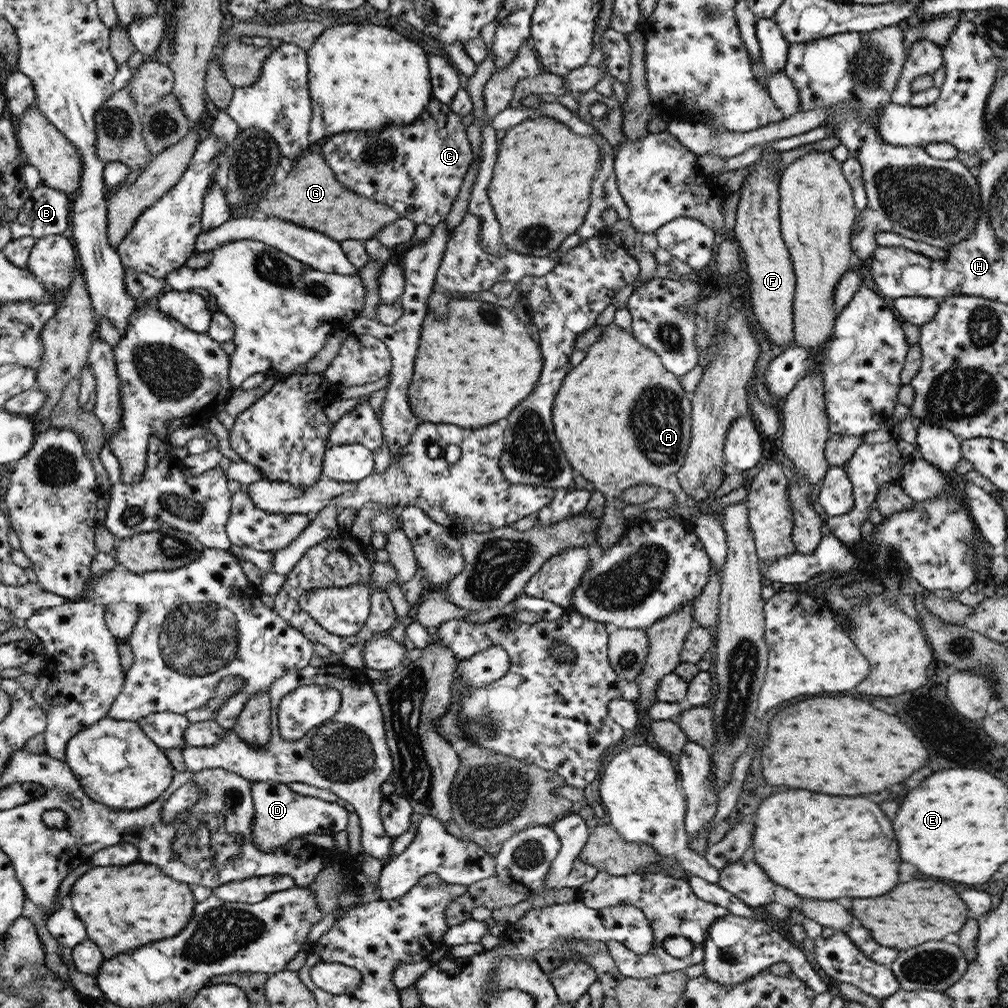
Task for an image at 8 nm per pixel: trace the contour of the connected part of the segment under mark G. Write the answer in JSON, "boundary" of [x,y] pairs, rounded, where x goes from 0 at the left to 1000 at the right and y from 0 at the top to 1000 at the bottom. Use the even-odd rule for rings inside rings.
{"boundary":[[[307,152],[303,157],[293,160],[292,167],[284,177],[274,183],[266,185],[262,192],[254,198],[252,205],[245,213],[258,212],[261,214],[274,214],[284,219],[312,227],[335,240],[340,238],[364,238],[371,234],[397,214],[385,203],[361,195],[345,188],[341,182],[333,178],[329,165],[325,164],[316,152]]]}

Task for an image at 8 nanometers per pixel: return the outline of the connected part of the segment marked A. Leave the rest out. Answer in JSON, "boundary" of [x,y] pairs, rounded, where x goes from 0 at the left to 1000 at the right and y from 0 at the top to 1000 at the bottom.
{"boundary":[[[609,319],[599,324],[599,331],[597,331],[591,339],[588,339],[582,345],[581,349],[583,349],[583,351],[581,351],[579,359],[573,361],[573,363],[569,363],[569,365],[563,369],[563,375],[560,375],[558,385],[556,385],[556,389],[554,389],[554,393],[552,393],[552,399],[550,399],[550,409],[548,409],[548,413],[550,413],[550,425],[552,425],[551,433],[554,435],[560,452],[563,455],[563,458],[567,461],[571,470],[579,472],[579,474],[589,480],[591,487],[599,490],[601,499],[599,502],[598,513],[593,522],[593,547],[601,547],[601,545],[606,544],[614,536],[625,519],[621,517],[619,512],[617,512],[617,504],[620,504],[622,500],[615,494],[623,484],[643,480],[652,483],[654,486],[661,485],[668,490],[673,500],[682,503],[688,503],[693,498],[697,497],[690,497],[683,493],[671,472],[673,466],[675,466],[675,462],[679,460],[681,448],[683,448],[686,439],[686,398],[681,395],[681,389],[678,387],[673,374],[661,367],[649,347],[637,343],[637,341],[635,341],[626,330],[617,327],[617,325],[613,325]]]}

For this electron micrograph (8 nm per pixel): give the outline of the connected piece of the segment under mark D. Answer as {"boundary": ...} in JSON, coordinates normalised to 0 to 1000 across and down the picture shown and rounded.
{"boundary":[[[284,777],[249,779],[249,787],[253,796],[253,815],[251,832],[257,843],[269,845],[285,837],[294,829],[312,826],[315,828],[337,827],[337,823],[345,823],[345,815],[349,815],[350,802],[347,799],[337,799],[336,796],[325,796],[321,792],[292,788]]]}

